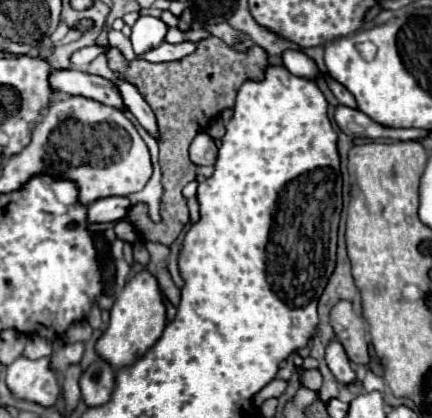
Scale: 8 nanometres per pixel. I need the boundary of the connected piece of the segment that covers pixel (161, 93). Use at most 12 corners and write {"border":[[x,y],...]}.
{"border":[[214,36],[182,60],[114,66],[160,126],[162,224],[140,238],[170,246],[190,222],[182,188],[202,122],[262,82],[264,48]]}

